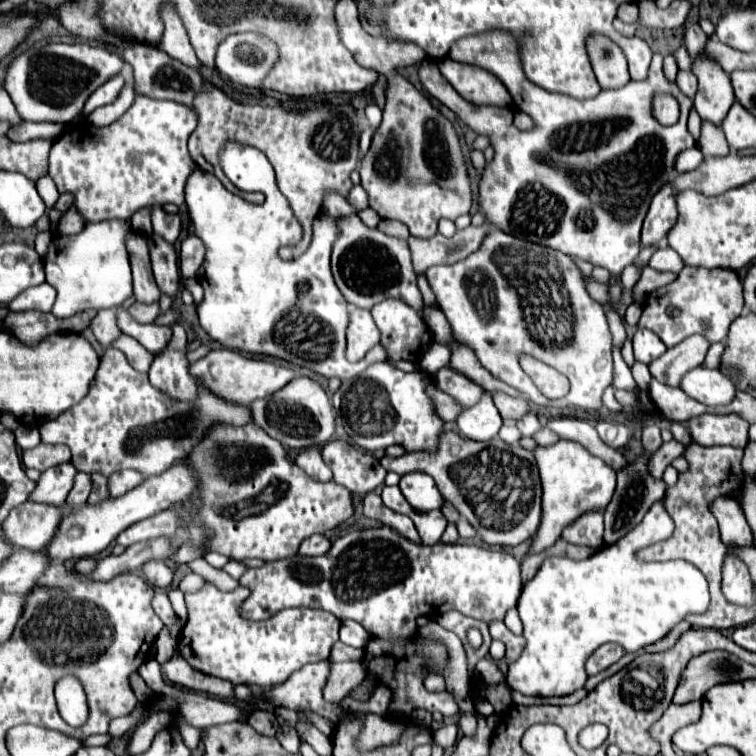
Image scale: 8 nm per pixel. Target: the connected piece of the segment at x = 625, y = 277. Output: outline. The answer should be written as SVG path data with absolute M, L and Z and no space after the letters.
M630 264L630 266L624 268L624 272L622 272L622 284L624 284L626 290L630 290L638 282L638 278L642 274L642 268L644 268L642 264Z

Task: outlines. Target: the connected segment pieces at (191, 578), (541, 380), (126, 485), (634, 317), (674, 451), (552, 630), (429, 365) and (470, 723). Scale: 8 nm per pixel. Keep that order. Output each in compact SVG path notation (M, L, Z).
M190 572L190 574L186 574L186 576L182 578L180 590L182 590L184 594L186 594L186 592L196 592L198 588L202 588L202 584L204 584L204 578L198 576L198 574L194 574L194 572Z
M520 354L520 366L522 370L534 380L538 390L548 398L562 398L568 394L568 378L562 376L552 366L536 360L534 356Z
M122 470L122 472L116 472L108 478L108 492L116 498L116 496L122 496L124 492L136 488L140 482L142 482L142 474L140 472L134 472L134 470Z
M630 304L628 310L626 310L626 316L624 316L624 324L628 326L636 326L638 320L640 320L640 312L642 312L642 306L640 304Z
M672 440L668 444L662 444L662 448L658 452L654 452L654 456L650 458L650 464L648 464L648 472L650 476L662 480L662 474L666 470L666 466L670 466L670 462L678 456L684 454L684 444Z
M662 500L654 502L646 512L644 520L622 536L616 544L600 548L586 560L570 558L548 558L538 574L524 586L518 600L518 614L524 624L526 648L522 656L510 664L506 682L516 692L526 696L566 696L582 688L586 682L584 662L602 644L614 642L624 648L624 652L636 652L648 644L654 644L670 632L674 624L684 620L686 614L702 614L710 604L708 582L704 574L686 560L666 560L666 562L640 562L636 560L636 550L646 548L654 542L670 538L674 532L674 522L666 512Z
M434 342L426 350L422 360L418 362L418 368L422 368L424 372L430 372L430 374L436 374L444 366L448 366L448 346L438 344L438 342Z
M466 710L460 718L458 718L458 728L464 732L464 734L474 734L476 730L476 718L474 718L474 712L472 710Z

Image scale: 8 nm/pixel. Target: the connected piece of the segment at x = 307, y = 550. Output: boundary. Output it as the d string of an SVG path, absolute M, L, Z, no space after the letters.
M310 536L302 542L298 554L302 554L302 556L320 556L320 554L326 554L328 550L330 550L330 542L324 536Z

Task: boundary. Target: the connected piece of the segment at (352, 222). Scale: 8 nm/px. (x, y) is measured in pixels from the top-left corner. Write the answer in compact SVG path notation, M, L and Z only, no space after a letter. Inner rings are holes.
M356 214L346 216L340 222L340 238L332 248L332 274L336 286L350 304L370 310L374 304L396 298L410 304L424 320L424 300L416 286L416 272L410 260L410 248L404 240L382 234L368 228Z

